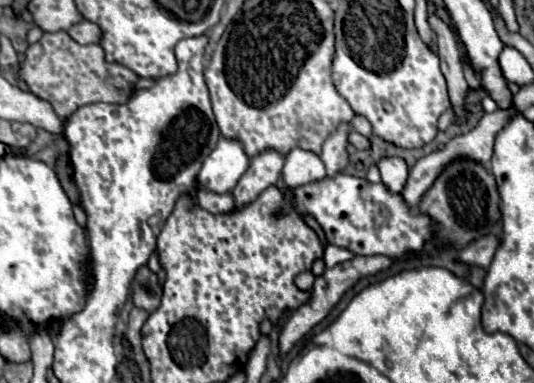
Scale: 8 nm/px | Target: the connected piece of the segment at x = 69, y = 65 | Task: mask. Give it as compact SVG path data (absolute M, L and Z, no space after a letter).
M66 30L44 32L42 38L28 46L24 60L20 62L18 80L26 82L30 92L52 102L56 114L68 120L80 106L94 102L124 104L136 92L138 74L132 74L126 66L110 64L104 60L104 50L100 44L78 44L70 38Z

